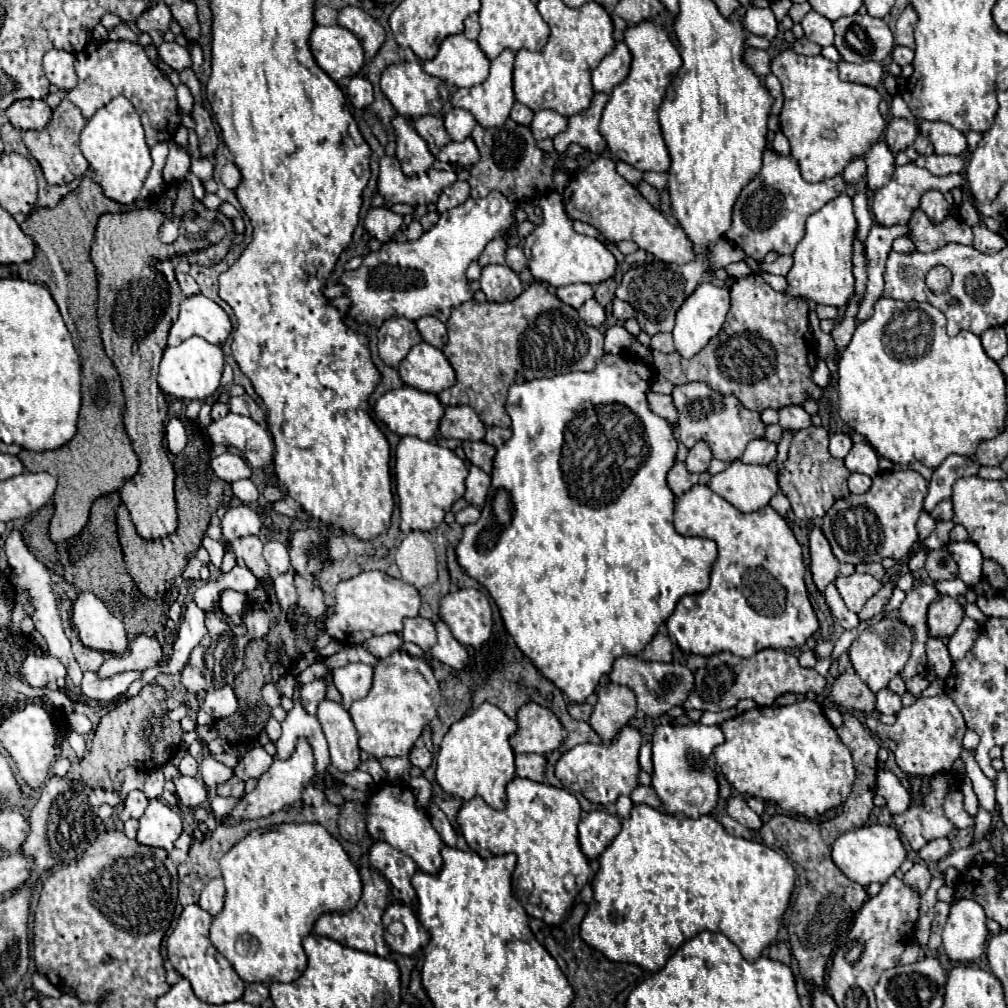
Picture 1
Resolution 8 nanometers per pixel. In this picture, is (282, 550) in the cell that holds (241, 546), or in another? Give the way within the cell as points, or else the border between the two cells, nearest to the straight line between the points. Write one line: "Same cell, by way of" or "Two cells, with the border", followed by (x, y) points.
Two cells, with the border (263, 544), (263, 556), (269, 567), (268, 581)

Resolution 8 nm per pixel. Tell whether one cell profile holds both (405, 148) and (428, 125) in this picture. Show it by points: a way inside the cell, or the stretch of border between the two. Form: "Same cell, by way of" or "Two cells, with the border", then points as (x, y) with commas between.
Two cells, with the border (413, 118), (413, 126), (424, 138), (424, 141), (427, 142), (430, 153), (436, 157)

